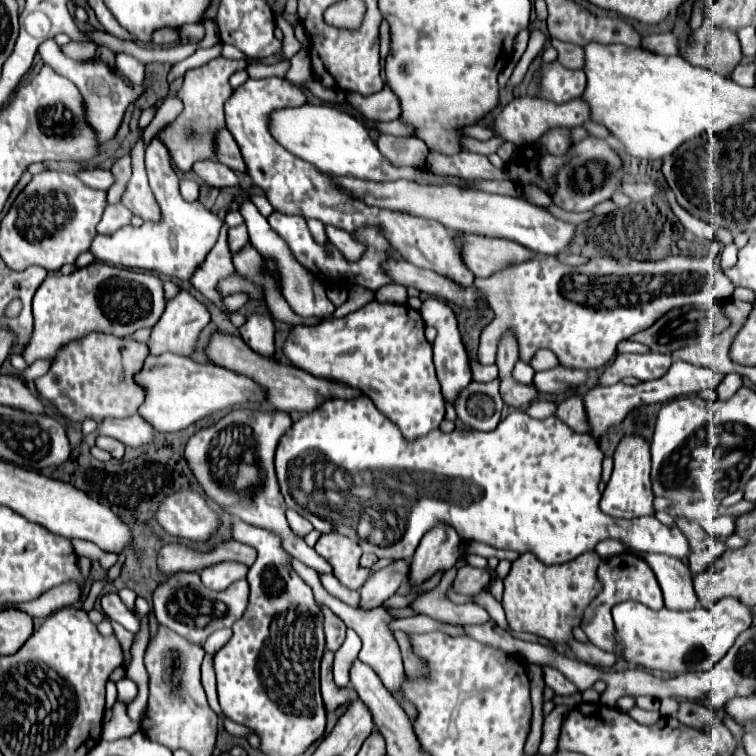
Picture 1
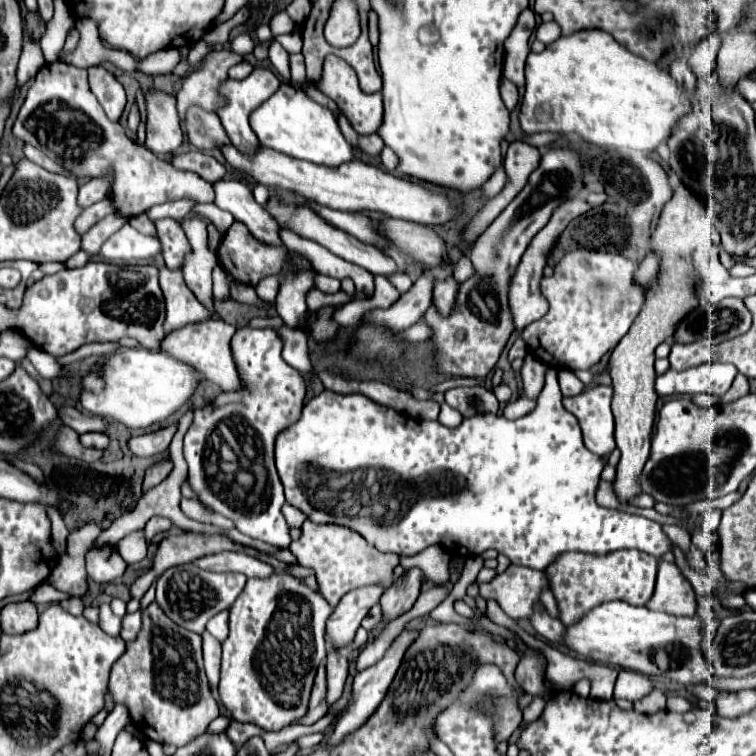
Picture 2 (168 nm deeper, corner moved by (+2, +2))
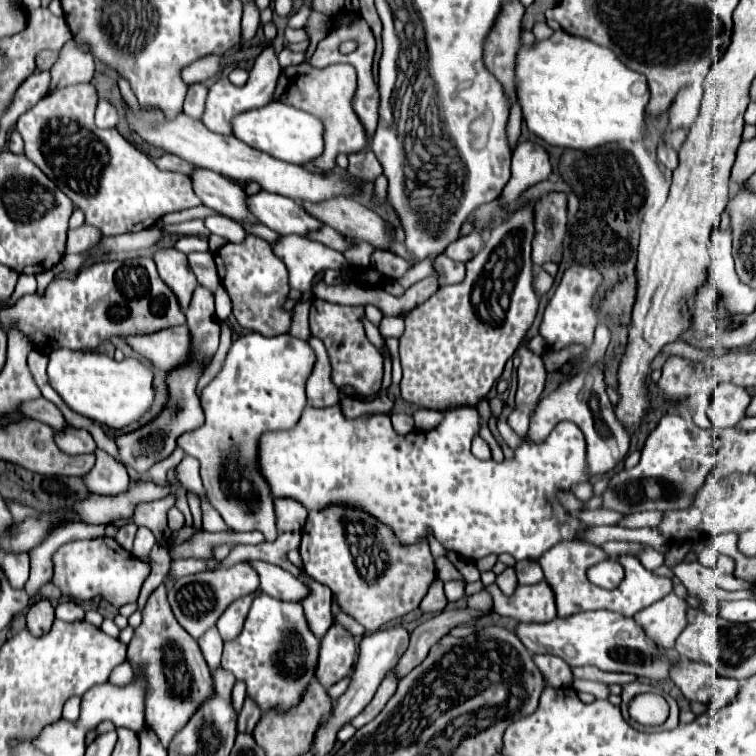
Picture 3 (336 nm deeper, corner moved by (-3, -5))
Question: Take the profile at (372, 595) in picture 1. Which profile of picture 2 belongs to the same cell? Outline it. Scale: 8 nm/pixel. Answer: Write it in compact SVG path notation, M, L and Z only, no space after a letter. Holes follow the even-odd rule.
M382 584L362 586L362 588L348 592L338 602L332 616L326 622L326 634L330 638L330 646L346 648L352 642L356 630L360 628L360 622L366 618L368 610L374 604L378 604L382 594L384 594Z

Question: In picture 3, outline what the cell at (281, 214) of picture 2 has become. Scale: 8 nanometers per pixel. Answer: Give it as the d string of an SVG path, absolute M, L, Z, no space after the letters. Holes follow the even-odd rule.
M261 189L255 195L247 195L245 201L255 219L279 235L307 235L311 229L321 227L315 217L311 217L299 203L289 197Z

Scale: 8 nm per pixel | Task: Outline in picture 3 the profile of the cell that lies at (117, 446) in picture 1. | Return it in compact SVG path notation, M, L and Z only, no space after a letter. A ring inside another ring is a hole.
M69 427L69 429L55 431L55 443L59 445L59 449L63 453L69 453L69 455L93 453L95 451L95 441L93 441L91 433L85 431L85 429Z

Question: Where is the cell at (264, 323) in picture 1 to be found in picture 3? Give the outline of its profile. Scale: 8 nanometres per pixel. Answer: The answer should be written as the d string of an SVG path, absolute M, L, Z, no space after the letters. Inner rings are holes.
M247 333L233 341L227 359L217 373L217 377L201 391L201 405L205 411L205 423L179 437L179 447L187 455L193 455L201 463L201 479L209 503L219 511L223 521L233 531L261 531L267 541L275 541L275 509L269 485L263 481L257 465L257 439L265 431L273 429L291 429L299 421L301 411L305 409L305 383L315 365L315 351L309 343L293 335L265 337L259 333Z

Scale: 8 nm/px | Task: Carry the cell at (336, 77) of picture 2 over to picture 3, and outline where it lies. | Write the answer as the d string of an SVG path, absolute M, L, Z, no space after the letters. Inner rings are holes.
M301 63L297 67L289 67L289 73L287 73L287 69L283 69L277 79L273 101L281 101L291 107L303 109L303 111L315 115L323 123L323 129L325 129L323 131L323 153L319 157L315 157L315 161L311 161L313 169L317 169L321 173L329 173L335 169L335 157L339 153L345 153L345 155L359 153L367 145L365 129L361 127L359 117L355 117L355 111L351 109L355 85L357 85L355 69L351 69L351 65L341 65L341 63L325 67L325 69L313 69L309 63ZM281 77L289 79L283 93L279 93Z

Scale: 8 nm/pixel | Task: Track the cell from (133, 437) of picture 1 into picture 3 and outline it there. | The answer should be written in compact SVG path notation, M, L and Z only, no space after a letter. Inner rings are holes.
M39 397L39 399L33 399L33 401L25 401L25 403L21 405L21 411L23 411L23 417L43 421L43 423L51 425L53 429L63 429L63 427L67 427L67 421L63 419L63 415L61 415L61 411L57 409L57 405L53 405L53 403L47 401L45 397Z

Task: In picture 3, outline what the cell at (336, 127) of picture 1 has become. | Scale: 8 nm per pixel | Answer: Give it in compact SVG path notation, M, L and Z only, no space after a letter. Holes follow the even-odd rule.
M267 103L259 109L239 113L237 117L231 119L231 131L233 131L233 137L241 139L253 149L259 149L279 161L287 161L295 165L307 165L311 159L319 157L319 153L323 151L321 123L313 115L285 103Z

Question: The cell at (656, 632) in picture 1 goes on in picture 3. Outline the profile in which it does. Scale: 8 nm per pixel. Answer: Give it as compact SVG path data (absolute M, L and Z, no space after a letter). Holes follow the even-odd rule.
M607 611L573 613L569 617L555 617L549 623L517 623L515 635L535 655L557 655L571 667L595 665L603 671L635 673L637 677L669 679L669 669L675 661L675 649L659 649L647 643L635 619Z

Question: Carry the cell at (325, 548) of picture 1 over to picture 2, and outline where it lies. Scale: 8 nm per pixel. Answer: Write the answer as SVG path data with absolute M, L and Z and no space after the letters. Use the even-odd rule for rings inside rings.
M310 520L302 524L302 538L292 542L290 550L296 554L302 566L314 568L316 582L320 588L318 592L328 600L332 608L340 602L346 592L354 588L378 582L388 588L392 582L392 570L398 564L396 554L382 554L378 550L372 550L372 546L354 530L346 530L344 526L336 524L314 524Z

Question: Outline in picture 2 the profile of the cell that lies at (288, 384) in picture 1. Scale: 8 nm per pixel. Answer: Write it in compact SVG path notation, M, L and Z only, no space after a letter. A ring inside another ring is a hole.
M210 318L206 322L198 322L198 324L186 326L182 330L174 330L174 334L166 334L160 350L172 354L172 358L178 358L180 362L194 366L206 380L222 386L222 390L238 392L244 388L244 384L240 380L238 366L232 358L232 348L230 348L232 336L234 336L232 324L226 324L224 320L218 320L218 318Z

